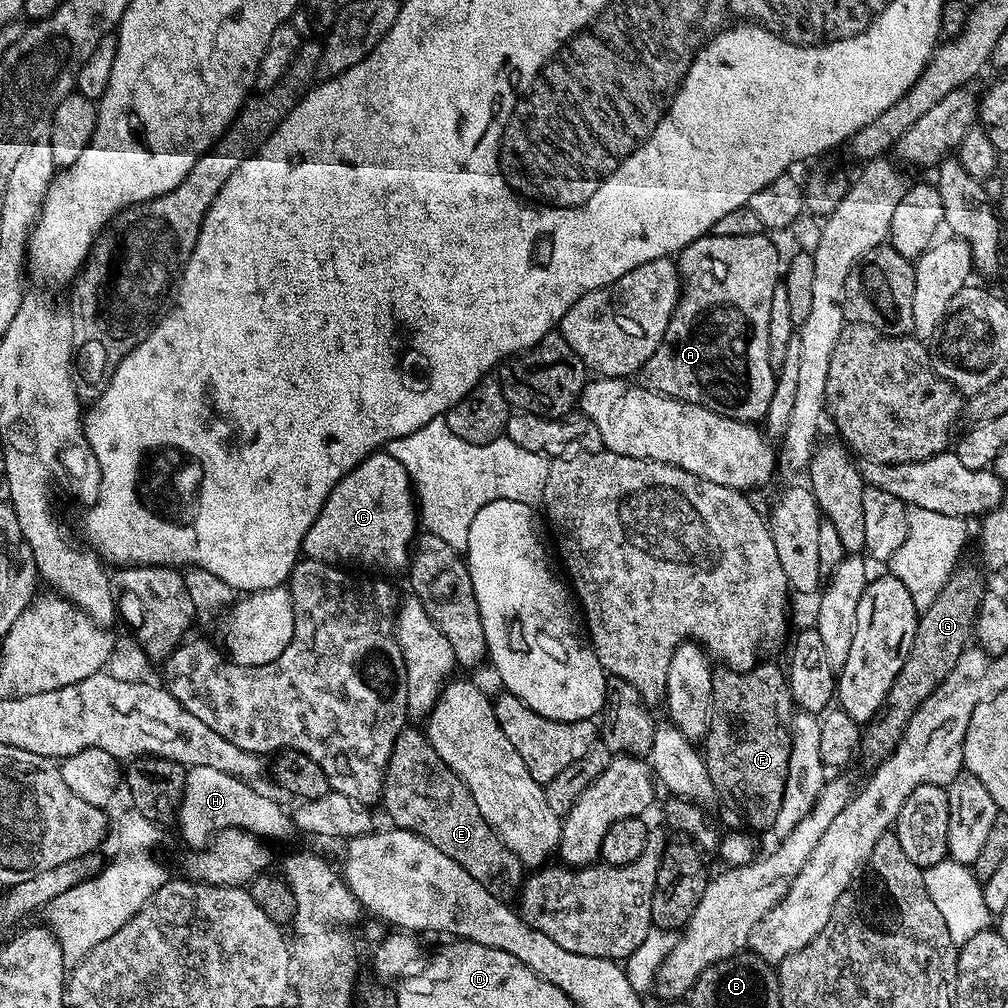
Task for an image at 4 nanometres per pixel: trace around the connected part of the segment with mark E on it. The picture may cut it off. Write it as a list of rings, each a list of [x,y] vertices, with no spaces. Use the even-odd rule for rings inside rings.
[[[406,726],[400,731],[386,766],[382,805],[392,819],[389,821],[397,828],[418,834],[430,846],[438,846],[446,858],[454,858],[470,878],[478,878],[495,896],[515,897],[526,876],[524,865],[502,843],[486,818],[482,818],[460,775],[438,758],[427,735],[412,727],[416,726]]]

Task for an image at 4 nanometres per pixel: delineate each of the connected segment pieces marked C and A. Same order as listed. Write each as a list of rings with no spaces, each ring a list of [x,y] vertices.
[[[377,450],[365,456],[354,470],[350,470],[336,483],[334,490],[330,490],[318,518],[314,518],[314,526],[306,530],[302,552],[307,559],[323,564],[351,566],[353,569],[377,568],[380,574],[403,573],[413,557],[417,536],[418,505],[414,499],[412,479],[406,474],[402,462],[398,462],[387,450]]]
[[[759,232],[742,238],[699,236],[678,253],[680,301],[666,326],[666,334],[654,354],[640,368],[641,388],[685,400],[691,404],[715,406],[719,416],[760,422],[765,419],[774,397],[777,372],[770,368],[767,331],[774,290],[782,280],[780,252],[772,245],[771,235]]]

